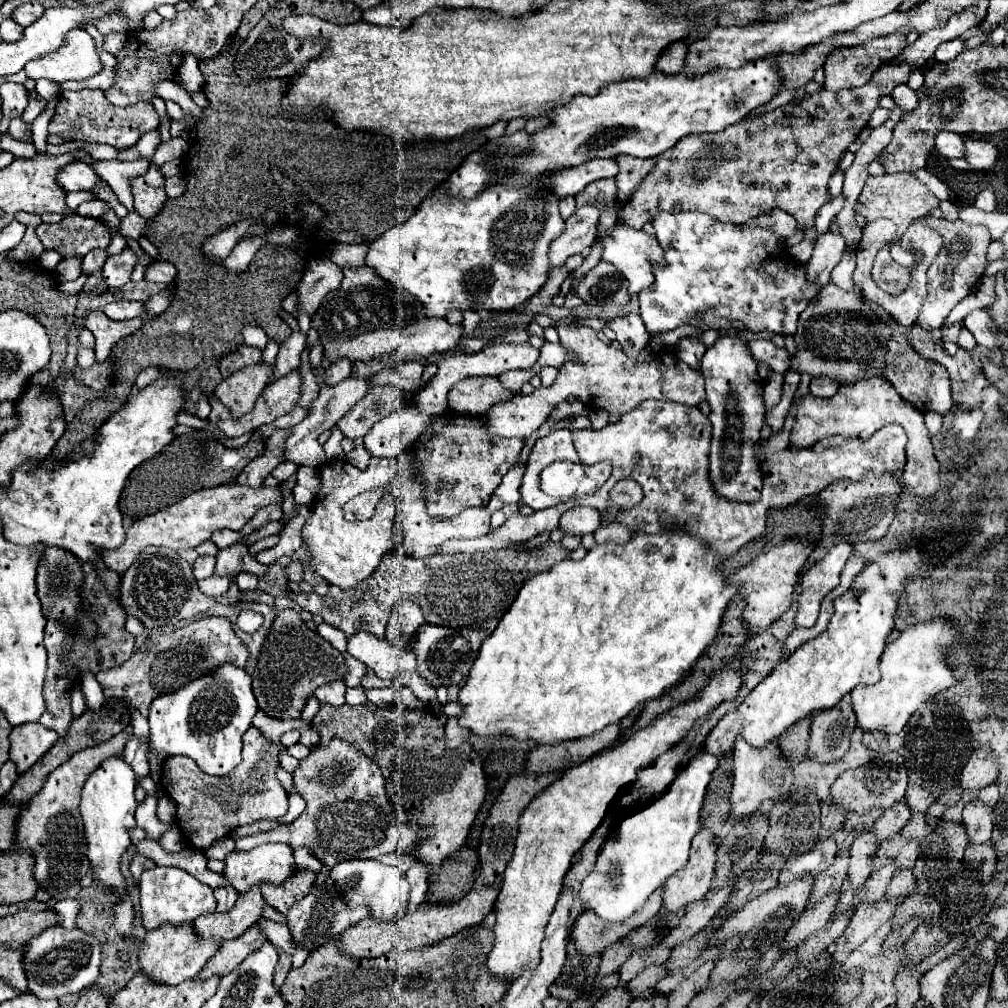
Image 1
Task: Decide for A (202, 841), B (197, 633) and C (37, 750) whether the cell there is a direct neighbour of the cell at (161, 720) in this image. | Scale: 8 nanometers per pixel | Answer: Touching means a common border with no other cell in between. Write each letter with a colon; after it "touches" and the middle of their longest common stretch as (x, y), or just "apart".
A: touches (203, 770)
B: touches (173, 692)
C: apart

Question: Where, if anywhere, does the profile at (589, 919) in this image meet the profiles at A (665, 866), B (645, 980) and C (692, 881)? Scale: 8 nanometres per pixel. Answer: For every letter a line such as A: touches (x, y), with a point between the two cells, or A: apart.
A: touches (631, 915)
B: apart
C: touches (660, 897)

